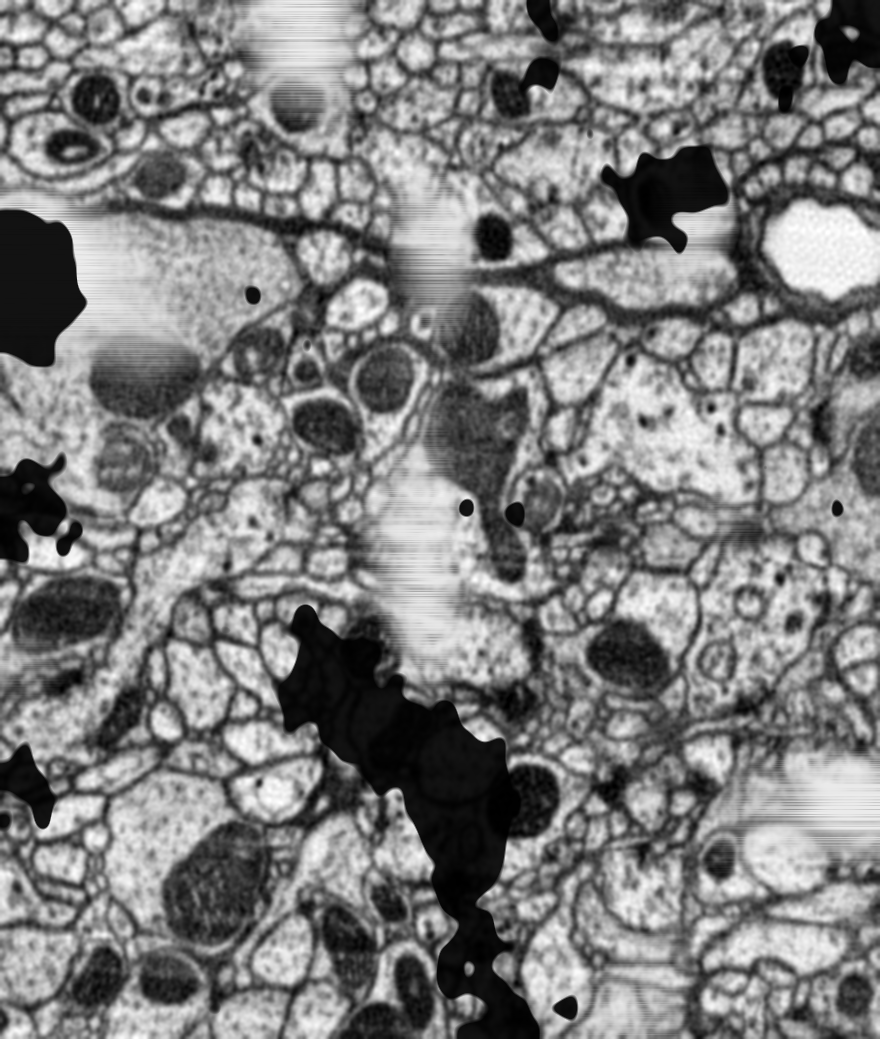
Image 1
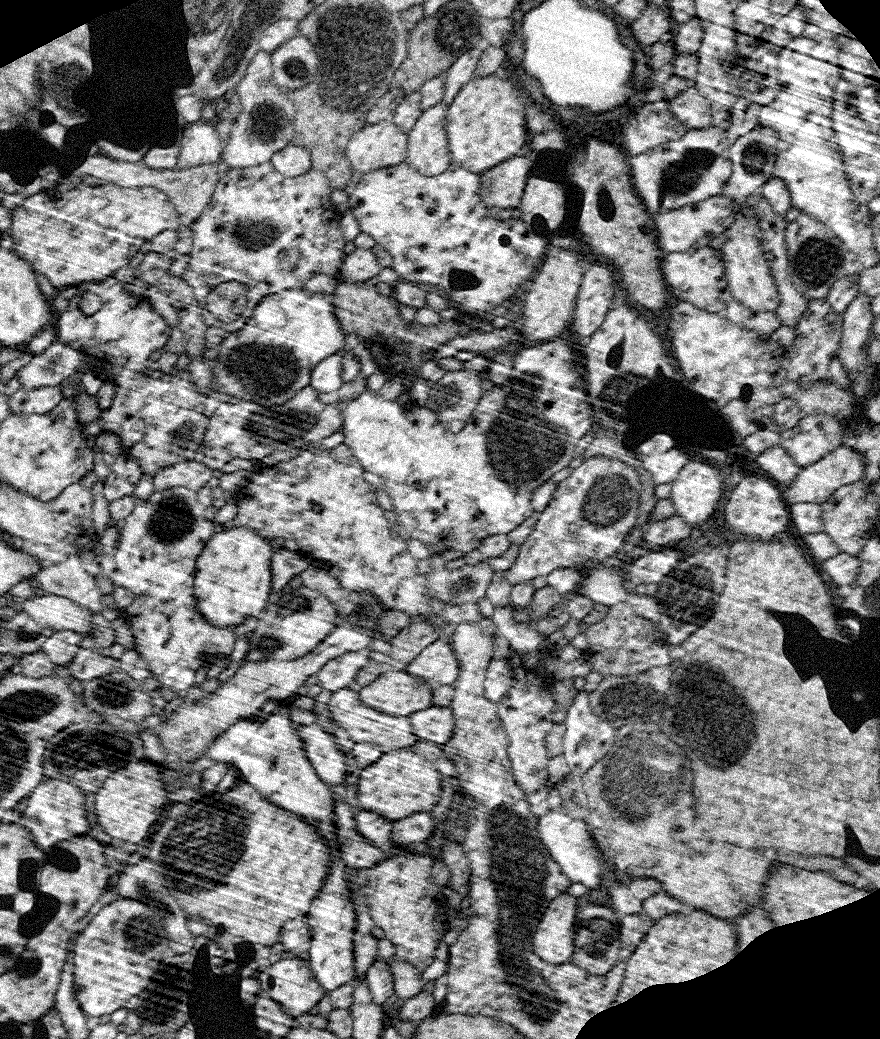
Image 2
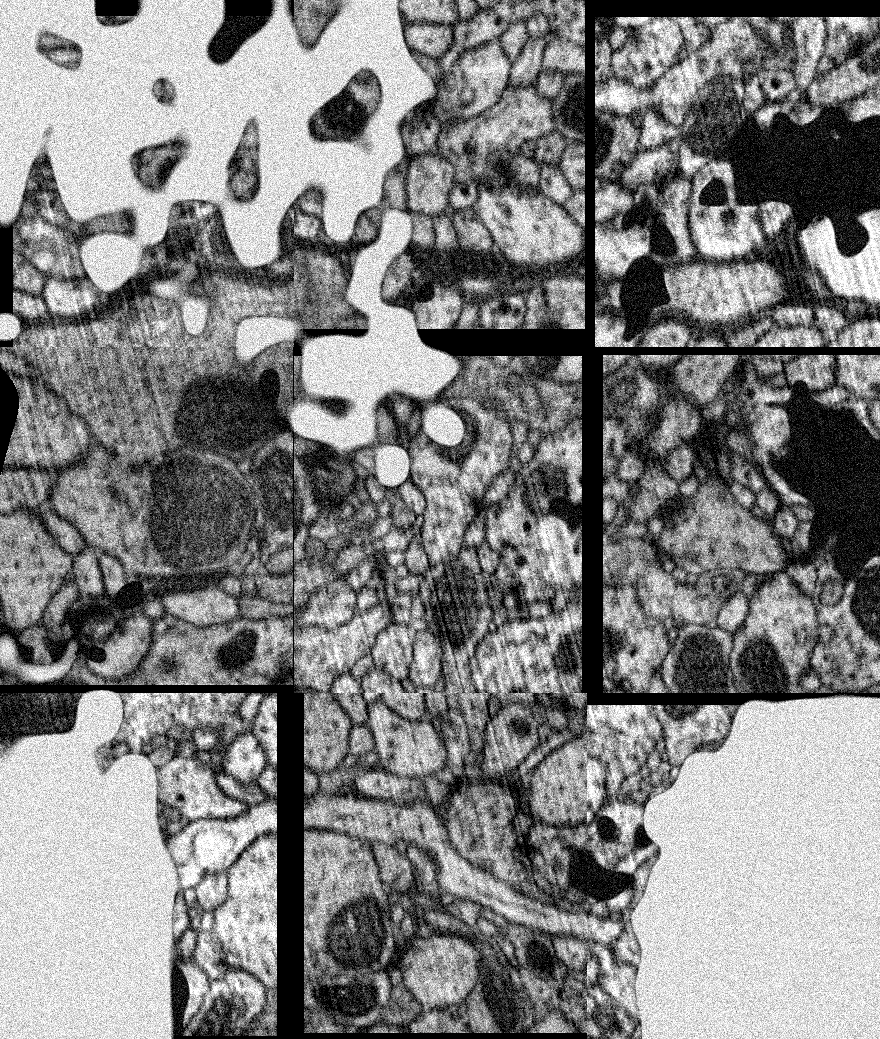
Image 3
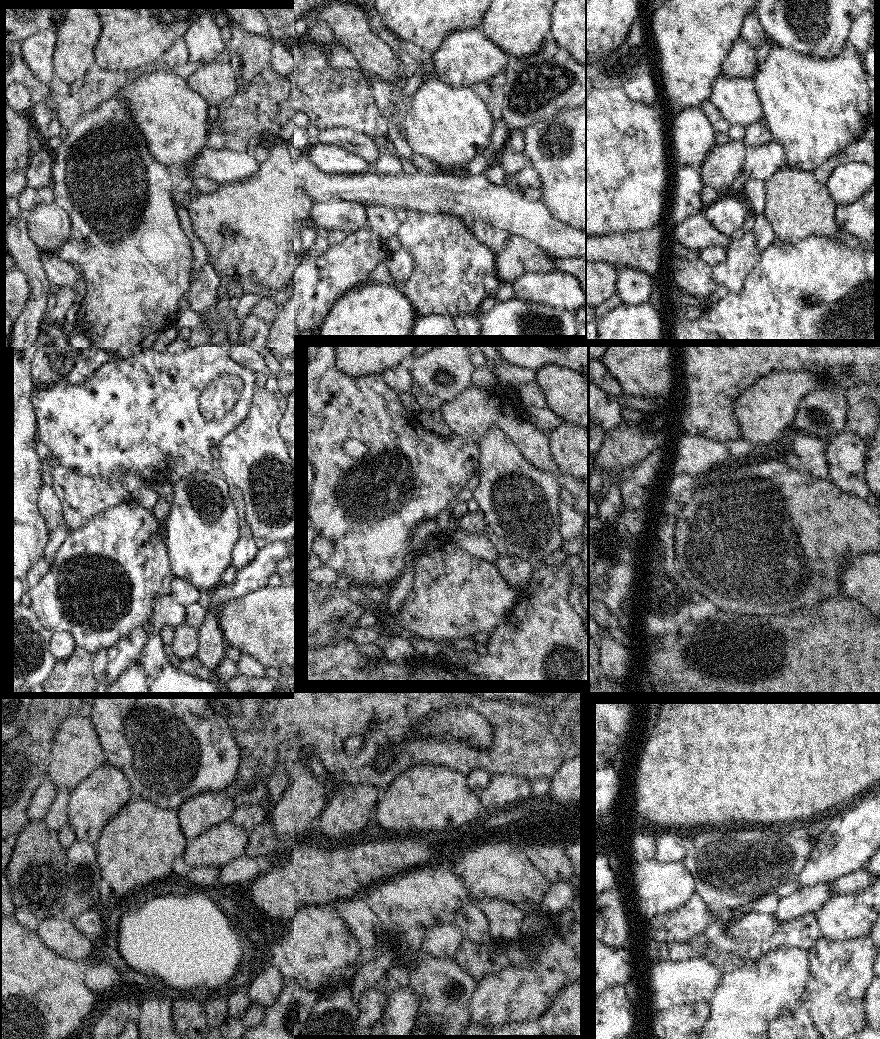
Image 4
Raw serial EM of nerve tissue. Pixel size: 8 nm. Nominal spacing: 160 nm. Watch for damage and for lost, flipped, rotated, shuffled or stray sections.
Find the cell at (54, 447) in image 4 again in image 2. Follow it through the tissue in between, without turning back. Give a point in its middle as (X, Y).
(125, 337)

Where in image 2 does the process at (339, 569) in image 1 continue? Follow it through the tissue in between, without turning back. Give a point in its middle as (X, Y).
(492, 970)

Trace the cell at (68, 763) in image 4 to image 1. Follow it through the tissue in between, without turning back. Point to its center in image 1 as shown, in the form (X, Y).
(786, 472)

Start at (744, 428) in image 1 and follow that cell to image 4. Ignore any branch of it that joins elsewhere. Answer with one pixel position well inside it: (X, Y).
(96, 799)

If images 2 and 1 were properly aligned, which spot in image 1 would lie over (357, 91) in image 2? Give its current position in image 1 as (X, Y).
(857, 459)

